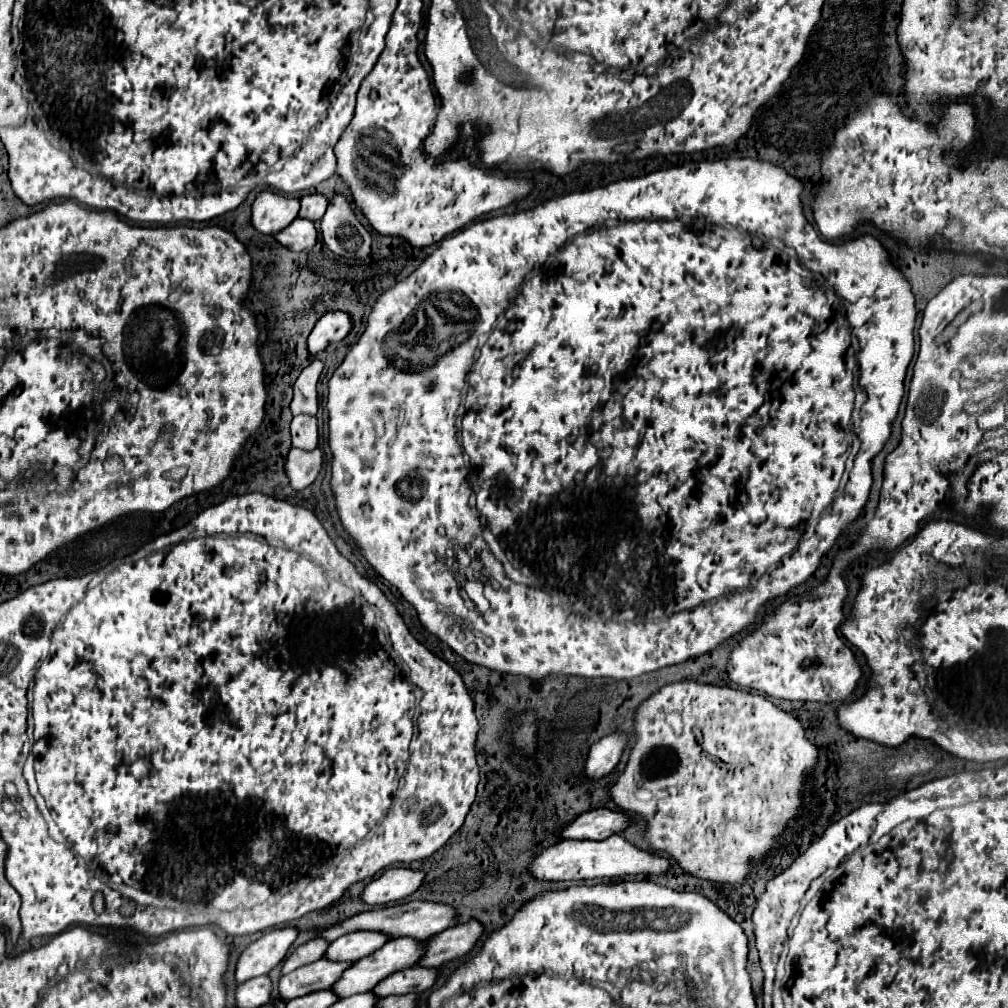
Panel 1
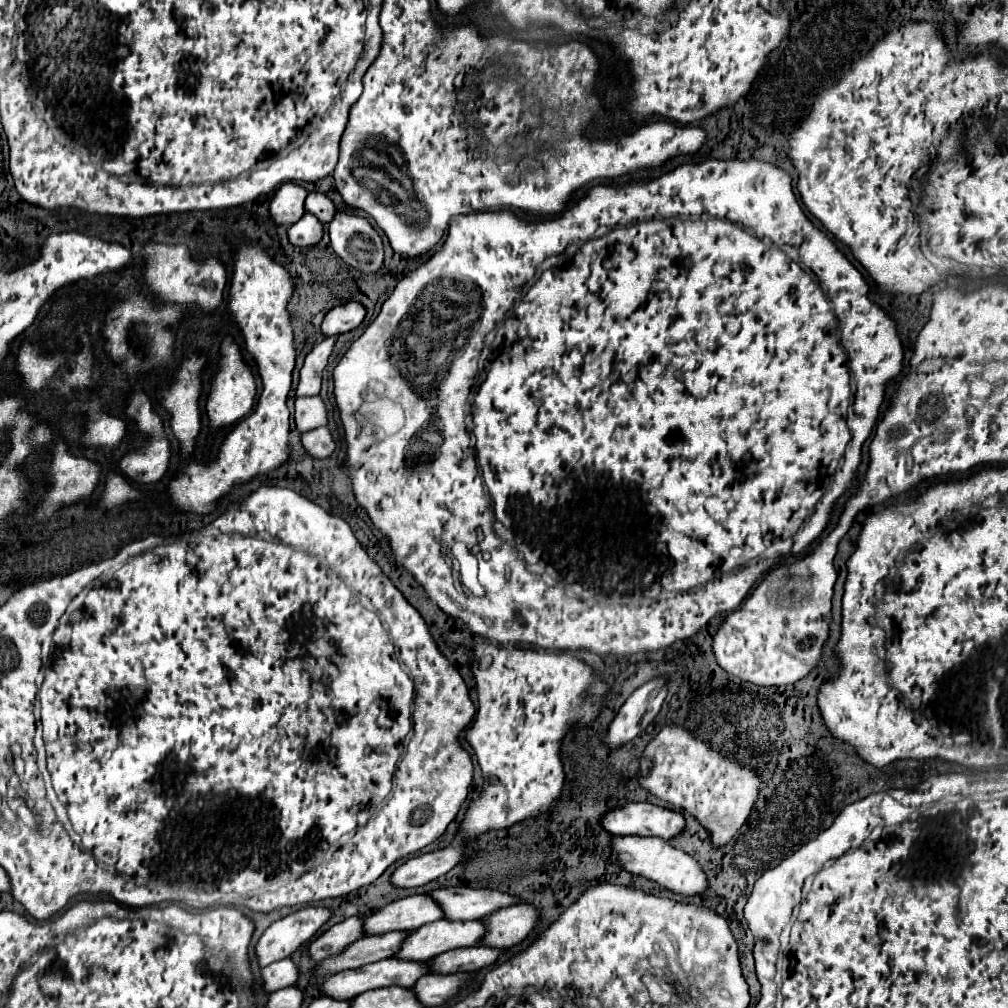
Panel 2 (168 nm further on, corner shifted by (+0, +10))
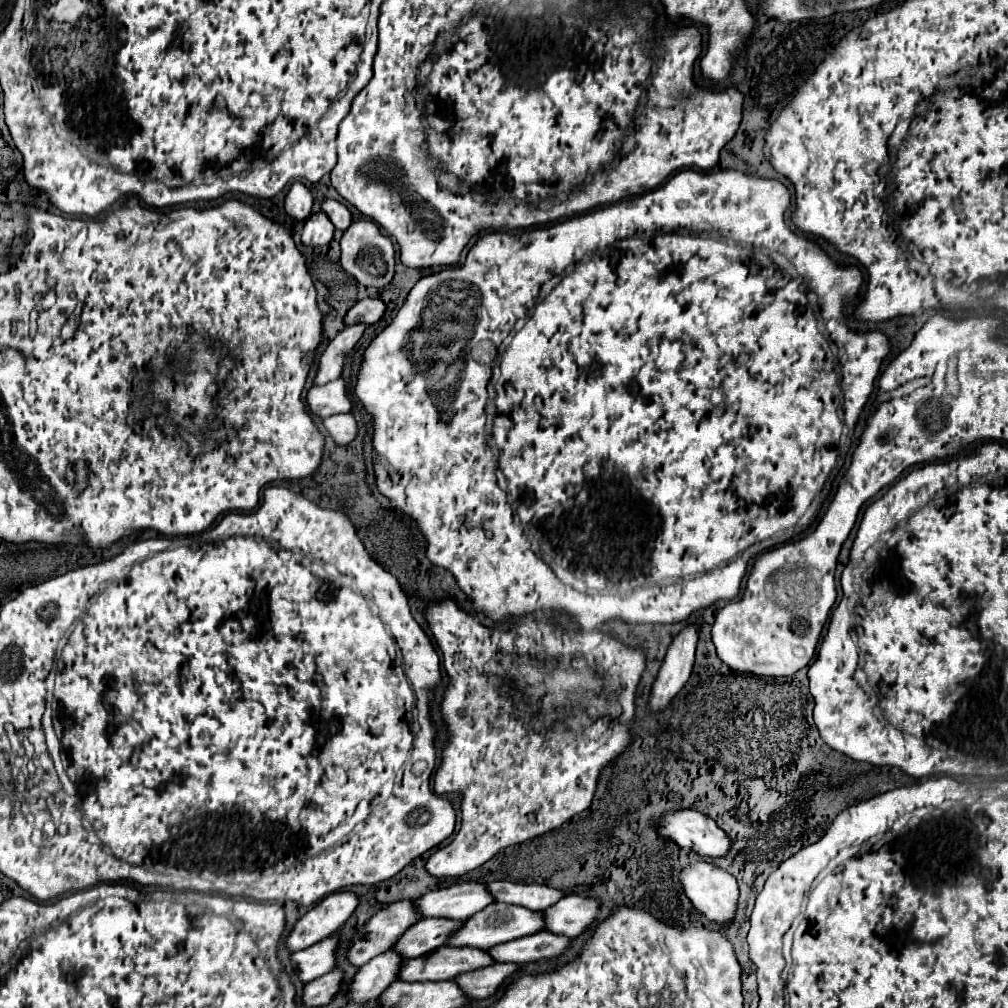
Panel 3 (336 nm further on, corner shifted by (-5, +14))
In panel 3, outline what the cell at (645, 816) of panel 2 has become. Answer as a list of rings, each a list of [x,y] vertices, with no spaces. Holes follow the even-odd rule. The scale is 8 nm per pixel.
[[[678,810],[658,818],[658,832],[674,840],[680,848],[688,848],[700,856],[724,858],[730,852],[732,840],[718,824],[696,810]]]

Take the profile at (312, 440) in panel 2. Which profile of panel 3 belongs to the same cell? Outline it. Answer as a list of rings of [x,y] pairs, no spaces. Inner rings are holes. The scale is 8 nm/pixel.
[[[334,414],[324,420],[324,426],[336,444],[350,444],[358,434],[358,422],[352,414]]]

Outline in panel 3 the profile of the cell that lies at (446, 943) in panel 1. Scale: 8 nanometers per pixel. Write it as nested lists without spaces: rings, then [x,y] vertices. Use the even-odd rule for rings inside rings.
[[[570,894],[558,902],[558,906],[552,906],[546,910],[546,930],[554,934],[564,934],[570,938],[576,938],[584,934],[598,918],[600,914],[600,898],[590,896],[578,896]]]

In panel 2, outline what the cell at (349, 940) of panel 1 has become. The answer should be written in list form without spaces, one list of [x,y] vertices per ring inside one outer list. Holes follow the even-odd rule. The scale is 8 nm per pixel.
[[[409,896],[395,900],[381,908],[379,912],[363,918],[363,934],[365,936],[377,936],[393,930],[409,932],[417,926],[441,920],[443,914],[439,912],[439,906],[429,896]]]

